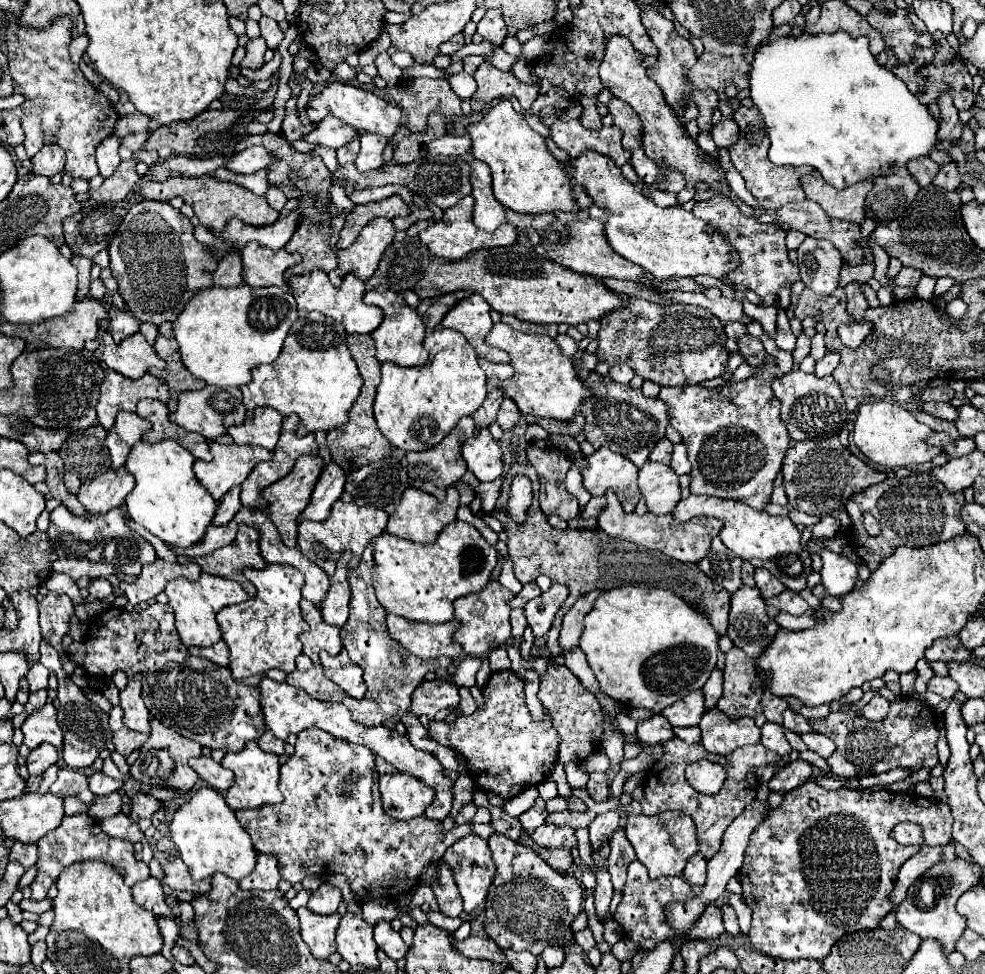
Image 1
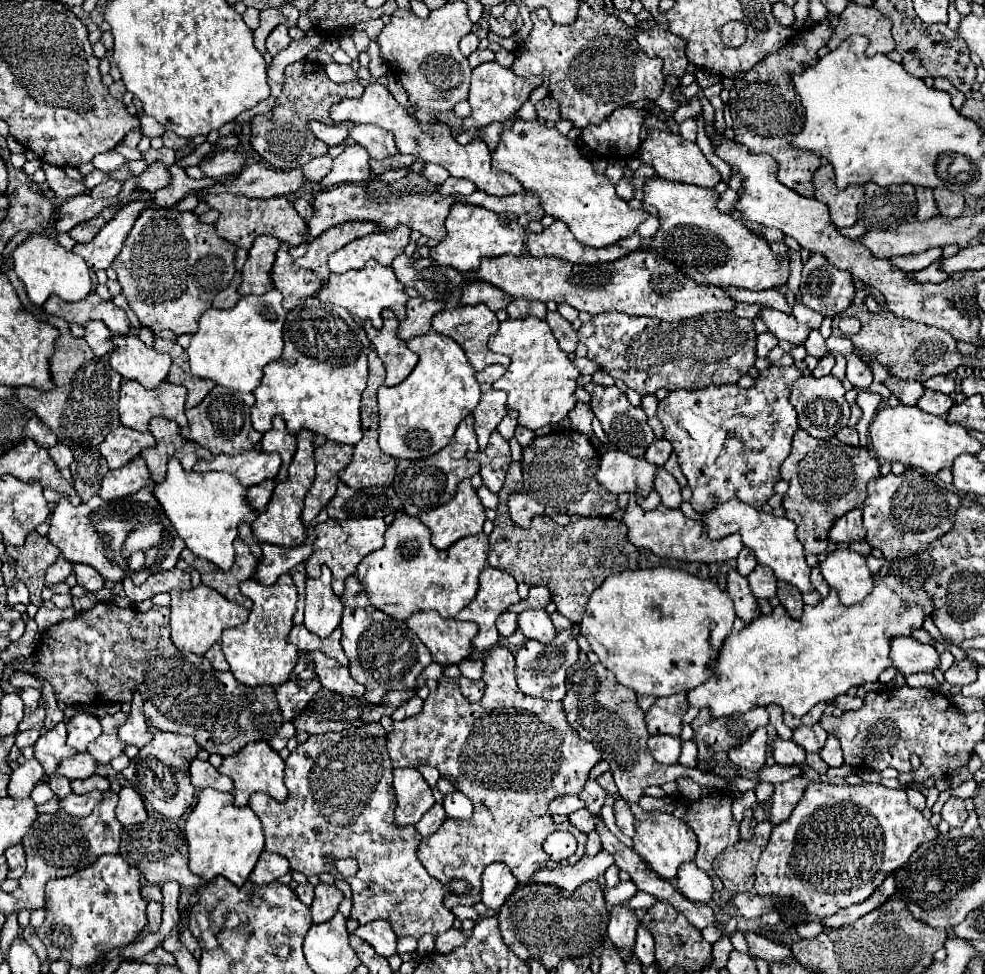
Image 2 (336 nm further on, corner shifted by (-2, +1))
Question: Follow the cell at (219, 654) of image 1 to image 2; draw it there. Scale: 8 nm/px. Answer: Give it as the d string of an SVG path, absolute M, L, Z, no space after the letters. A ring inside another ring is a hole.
M216 642L204 656L210 660L210 664L212 664L216 670L228 670L228 662L226 662L226 658L224 658L222 648L220 648L218 642Z

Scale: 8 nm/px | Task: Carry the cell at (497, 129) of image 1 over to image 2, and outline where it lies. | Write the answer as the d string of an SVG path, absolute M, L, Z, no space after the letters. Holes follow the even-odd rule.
M514 120L510 128L504 128L500 134L500 142L498 148L492 152L492 168L496 172L506 172L512 174L522 186L524 190L536 194L540 198L540 206L544 208L546 214L554 216L556 220L562 220L570 232L574 234L574 238L586 246L594 246L594 248L602 248L608 244L614 244L626 236L630 236L638 224L642 220L646 220L648 212L644 210L630 210L628 202L620 200L616 196L614 184L604 176L604 174L596 174L592 164L580 156L578 148L566 138L562 136L556 128L546 128L540 120Z

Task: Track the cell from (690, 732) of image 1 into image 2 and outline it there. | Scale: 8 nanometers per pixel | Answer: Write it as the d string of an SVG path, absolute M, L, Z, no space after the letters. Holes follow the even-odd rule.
M694 740L682 742L682 754L680 754L680 764L682 766L696 766L696 756L698 756L698 746Z

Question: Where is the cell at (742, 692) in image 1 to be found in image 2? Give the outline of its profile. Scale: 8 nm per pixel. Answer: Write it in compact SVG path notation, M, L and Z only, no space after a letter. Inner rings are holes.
M756 706L756 708L752 708L744 714L732 714L732 716L722 716L722 718L714 718L708 708L702 708L698 718L694 718L694 722L692 722L694 742L698 744L700 768L710 770L710 772L714 772L718 776L724 776L724 778L734 778L736 776L736 766L728 760L728 750L746 742L746 738L750 738L750 734L758 726L766 726L766 724L768 724L768 712L762 706Z

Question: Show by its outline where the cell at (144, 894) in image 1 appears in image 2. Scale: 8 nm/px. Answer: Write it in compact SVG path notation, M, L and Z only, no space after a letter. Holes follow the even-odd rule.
M152 900L148 904L148 928L154 932L154 930L158 930L160 922L162 922L162 904Z

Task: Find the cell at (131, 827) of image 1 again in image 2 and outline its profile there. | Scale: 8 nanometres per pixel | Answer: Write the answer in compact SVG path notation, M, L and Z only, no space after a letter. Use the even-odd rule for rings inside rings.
M94 790L90 794L82 794L82 796L70 794L68 798L60 800L60 806L62 806L62 810L66 810L72 816L88 816L100 800L104 800L104 792Z

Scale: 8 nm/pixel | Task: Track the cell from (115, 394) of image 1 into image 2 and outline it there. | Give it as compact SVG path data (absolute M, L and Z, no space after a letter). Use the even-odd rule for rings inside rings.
M122 380L118 402L120 422L138 432L146 432L148 422L154 416L166 416L176 420L180 426L186 426L188 420L184 414L184 402L186 388L166 380L160 382L154 390L146 390L136 380Z

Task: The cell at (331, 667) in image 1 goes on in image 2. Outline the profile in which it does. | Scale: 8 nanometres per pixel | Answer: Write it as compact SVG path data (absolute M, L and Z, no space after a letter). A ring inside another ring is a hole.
M312 652L312 660L316 664L316 674L324 688L334 690L342 696L362 696L364 688L350 676L350 670L324 656L322 652Z

